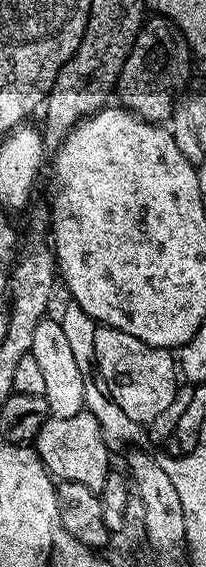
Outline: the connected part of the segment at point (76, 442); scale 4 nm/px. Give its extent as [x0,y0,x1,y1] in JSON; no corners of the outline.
[35,411,111,494]

